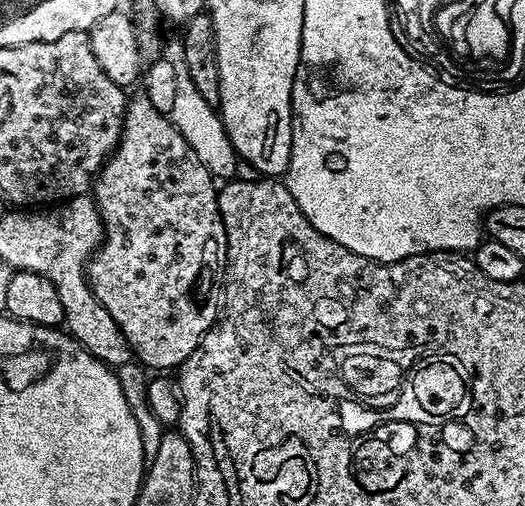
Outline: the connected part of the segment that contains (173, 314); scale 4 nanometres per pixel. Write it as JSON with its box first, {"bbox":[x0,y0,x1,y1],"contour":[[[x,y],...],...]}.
{"bbox":[88,95,228,371],"contour":[[[136,95],[133,101],[131,98],[124,106],[124,126],[120,132],[120,142],[116,144],[116,150],[113,151],[112,156],[100,168],[94,182],[94,198],[104,228],[104,236],[99,248],[88,258],[88,286],[92,289],[96,301],[110,313],[122,335],[128,340],[128,345],[138,361],[140,357],[142,364],[156,369],[152,371],[172,371],[179,367],[200,346],[200,341],[204,338],[205,333],[211,330],[218,317],[217,306],[215,309],[212,305],[199,305],[192,298],[192,288],[195,287],[200,272],[204,269],[206,276],[214,276],[216,261],[223,262],[228,256],[228,240],[216,198],[218,185],[210,171],[202,165],[202,156],[196,151],[198,151],[197,146],[186,143],[184,136],[176,130],[176,125],[172,122],[169,114],[159,113],[154,107],[154,103],[150,103],[150,99]]]}

